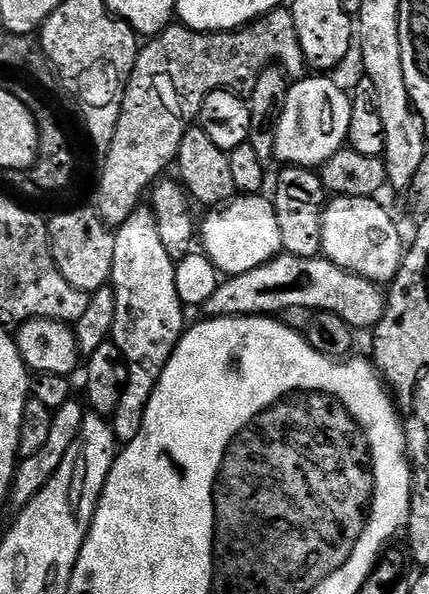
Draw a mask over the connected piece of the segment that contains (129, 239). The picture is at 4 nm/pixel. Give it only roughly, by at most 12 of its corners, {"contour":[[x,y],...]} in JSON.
{"contour":[[151,207],[115,229],[114,326],[128,381],[110,418],[138,438],[186,331]]}

